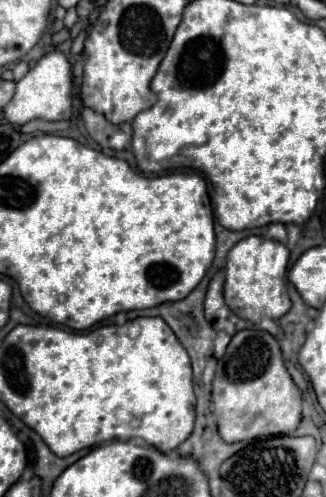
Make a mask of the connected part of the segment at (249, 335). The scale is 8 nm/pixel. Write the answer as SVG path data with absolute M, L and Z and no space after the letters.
M242 330L232 336L224 358L216 366L212 404L218 434L224 442L292 434L296 430L302 418L302 394L290 378L280 344L272 334L266 330Z

